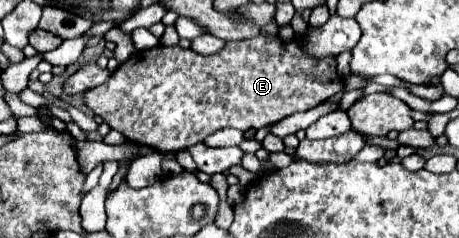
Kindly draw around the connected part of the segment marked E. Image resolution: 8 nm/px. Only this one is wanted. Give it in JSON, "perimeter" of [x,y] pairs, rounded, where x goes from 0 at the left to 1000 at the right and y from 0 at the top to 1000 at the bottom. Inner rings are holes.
{"perimeter":[[[560,147],[556,164],[534,172],[503,172],[481,223],[455,239],[434,231],[420,206],[342,189],[333,206],[290,223],[255,282],[255,298],[242,307],[224,357],[194,374],[185,424],[207,483],[224,492],[242,542],[268,559],[281,592],[325,609],[355,643],[386,643],[442,592],[477,542],[569,542],[573,525],[603,517],[643,466],[669,466],[712,424],[721,399],[747,374],[747,332],[734,315],[730,273],[730,239],[682,248],[656,223],[647,164],[617,189],[608,155],[577,147]]]}

